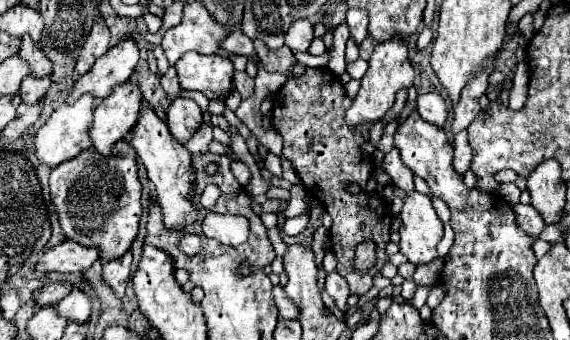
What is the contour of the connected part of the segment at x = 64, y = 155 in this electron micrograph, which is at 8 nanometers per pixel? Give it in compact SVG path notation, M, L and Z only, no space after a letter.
M82 95L72 105L60 105L50 115L50 119L38 129L34 137L34 145L36 145L36 157L40 159L40 163L52 169L52 167L58 167L58 163L74 159L78 153L92 147L90 137L88 137L88 129L92 125L92 101L94 101L92 95Z

